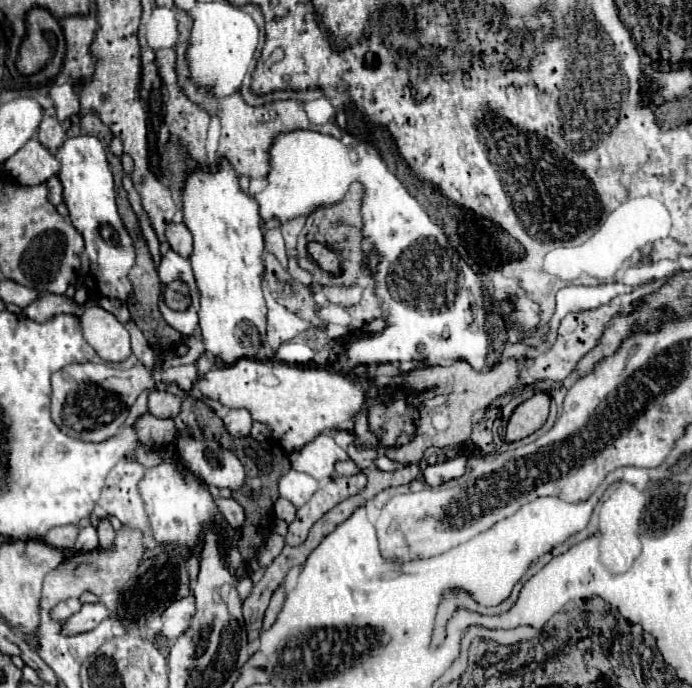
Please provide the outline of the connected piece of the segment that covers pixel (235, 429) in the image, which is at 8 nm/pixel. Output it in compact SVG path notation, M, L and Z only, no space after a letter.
M243 408L239 410L229 410L223 418L223 424L227 428L227 432L231 436L249 436L249 430L251 430L251 414Z

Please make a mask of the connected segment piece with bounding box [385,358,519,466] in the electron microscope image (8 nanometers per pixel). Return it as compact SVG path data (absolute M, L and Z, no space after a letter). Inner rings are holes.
M455 360L451 366L425 366L425 368L411 368L407 374L405 390L409 390L413 396L413 402L419 410L419 424L413 440L401 448L389 448L385 454L407 466L415 464L423 459L423 452L433 446L453 446L469 440L471 436L471 418L477 410L487 408L495 398L511 392L517 386L519 380L519 360L503 360L501 364L489 368L489 370L473 370L473 366L465 360ZM431 394L449 394L449 400L439 408L425 408L423 400Z

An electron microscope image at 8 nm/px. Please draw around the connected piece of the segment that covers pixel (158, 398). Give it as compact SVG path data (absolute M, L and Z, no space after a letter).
M151 390L149 394L149 414L157 418L175 418L181 412L181 404L183 398L169 392Z

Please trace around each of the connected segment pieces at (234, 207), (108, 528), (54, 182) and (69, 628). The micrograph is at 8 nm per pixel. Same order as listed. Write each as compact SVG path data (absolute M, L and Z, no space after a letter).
M227 160L219 162L215 172L193 172L183 188L183 210L185 210L185 226L193 234L193 254L191 266L195 274L195 284L201 296L199 306L199 326L203 334L205 348L219 360L233 364L239 358L255 358L265 338L265 314L267 306L261 292L263 280L263 232L261 232L261 216L255 198L241 192L235 170Z
M101 518L99 520L99 526L97 526L97 532L99 532L99 544L101 546L111 546L113 544L113 538L115 538L115 530L113 530L113 526L111 526L111 522L109 520L105 520L105 518Z
M55 174L55 176L51 176L49 180L47 180L47 188L49 188L49 200L57 206L57 204L61 204L61 192L63 192L63 186L61 186L61 180L59 180L59 176Z
M95 602L95 604L83 604L79 612L75 612L73 616L69 616L63 622L61 634L73 636L73 634L89 632L89 630L93 630L107 616L111 616L111 612L103 604L99 604L99 602Z

